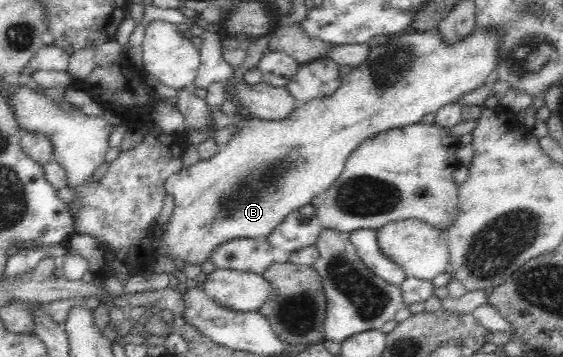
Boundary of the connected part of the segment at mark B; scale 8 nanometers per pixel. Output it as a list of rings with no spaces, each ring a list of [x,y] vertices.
[[[476,27],[472,30],[472,33],[468,33],[466,37],[458,39],[458,42],[454,44],[448,44],[443,38],[441,31],[436,32],[430,31],[416,31],[407,30],[407,33],[400,32],[400,35],[390,35],[388,43],[384,45],[378,45],[378,47],[372,47],[368,53],[368,58],[364,63],[358,65],[358,67],[353,67],[351,71],[342,77],[342,83],[340,87],[332,95],[325,97],[324,99],[313,99],[308,103],[298,106],[290,113],[286,115],[284,119],[278,119],[278,121],[270,121],[269,119],[260,119],[254,116],[244,116],[240,117],[238,115],[226,115],[221,112],[220,106],[224,100],[224,86],[222,82],[216,82],[211,86],[207,87],[207,96],[205,98],[206,106],[210,108],[210,120],[214,122],[214,126],[217,128],[232,127],[234,134],[232,135],[230,141],[219,147],[218,151],[210,158],[205,160],[198,160],[194,165],[186,168],[182,168],[178,173],[174,173],[165,181],[165,194],[172,196],[174,198],[174,209],[173,214],[170,219],[165,224],[164,231],[162,235],[156,236],[156,241],[154,242],[154,261],[160,256],[166,256],[172,259],[180,259],[184,265],[202,265],[209,260],[210,254],[223,243],[230,241],[231,239],[240,238],[267,238],[272,230],[284,221],[284,218],[292,211],[301,208],[307,203],[311,203],[314,197],[322,195],[327,188],[338,179],[338,176],[342,173],[344,169],[344,163],[348,159],[348,155],[360,145],[364,143],[367,139],[370,139],[373,135],[386,131],[395,127],[402,127],[410,125],[413,123],[422,122],[422,118],[428,113],[435,113],[442,106],[457,102],[465,93],[470,93],[475,89],[478,89],[482,85],[486,85],[491,77],[494,76],[494,71],[498,63],[500,63],[500,43],[501,33],[497,29],[485,29],[485,27]]]

